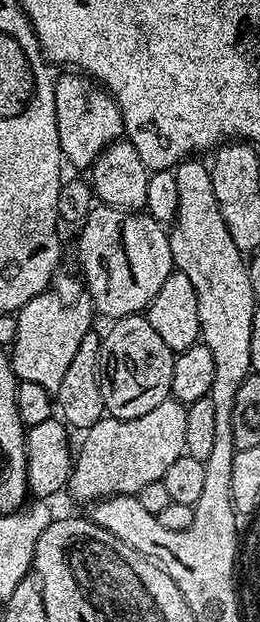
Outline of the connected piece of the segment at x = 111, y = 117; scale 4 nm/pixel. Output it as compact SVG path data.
M63 73L63 76L55 79L55 108L57 109L57 133L61 153L70 166L72 163L75 167L90 168L110 143L124 138L123 114L115 104L115 96L110 95L105 87L100 87L94 79L82 73Z

